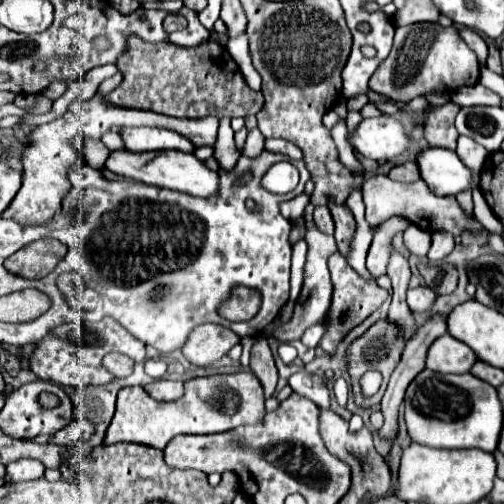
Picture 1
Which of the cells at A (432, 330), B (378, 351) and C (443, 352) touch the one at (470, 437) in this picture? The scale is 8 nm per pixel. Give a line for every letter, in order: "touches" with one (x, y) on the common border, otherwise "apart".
A: touches (410, 382)
B: apart
C: touches (446, 373)

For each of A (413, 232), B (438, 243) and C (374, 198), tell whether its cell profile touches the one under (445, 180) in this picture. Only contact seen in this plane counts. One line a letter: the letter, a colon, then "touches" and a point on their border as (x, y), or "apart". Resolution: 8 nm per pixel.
A: apart
B: apart
C: touches (433, 190)

